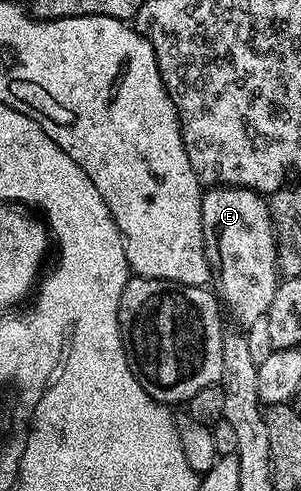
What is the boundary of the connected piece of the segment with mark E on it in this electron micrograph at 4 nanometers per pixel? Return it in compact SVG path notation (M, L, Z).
M213 186L205 189L200 195L202 204L202 232L204 247L208 257L208 266L212 270L214 290L222 303L223 309L232 313L232 318L241 327L247 328L254 320L267 315L274 300L274 292L282 279L276 267L276 231L272 229L272 213L268 207L268 198L255 190L241 186Z

